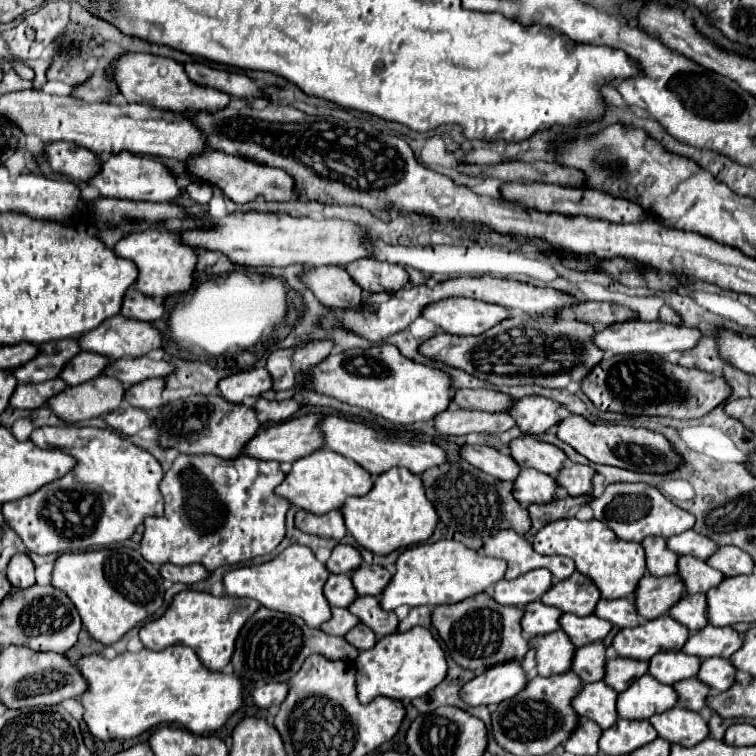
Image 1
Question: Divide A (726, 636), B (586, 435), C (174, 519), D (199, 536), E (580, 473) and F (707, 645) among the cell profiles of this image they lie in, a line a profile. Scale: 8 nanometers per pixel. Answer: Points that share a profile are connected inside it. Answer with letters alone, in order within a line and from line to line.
A F
B
C D
E

